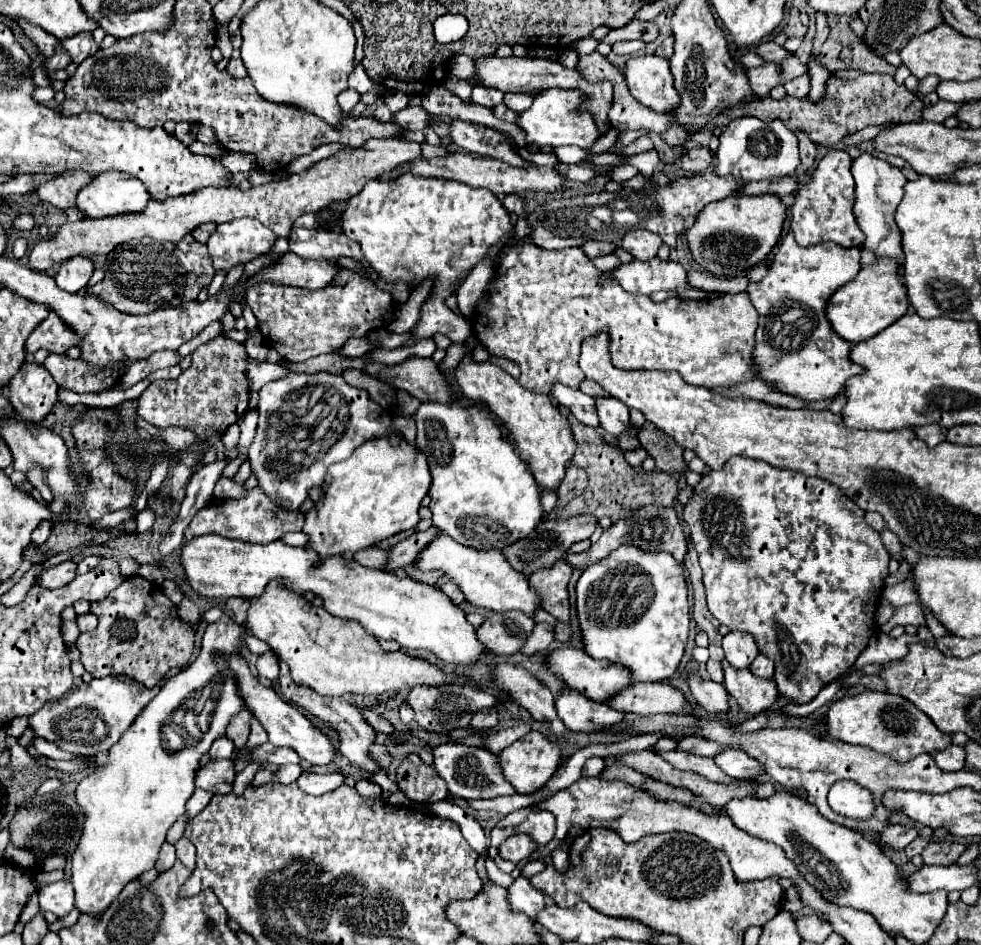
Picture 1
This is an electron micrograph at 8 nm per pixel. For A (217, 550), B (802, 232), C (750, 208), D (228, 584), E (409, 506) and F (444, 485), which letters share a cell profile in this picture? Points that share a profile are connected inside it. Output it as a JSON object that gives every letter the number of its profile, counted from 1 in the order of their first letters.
{"A":1,"B":2,"C":3,"D":1,"E":4,"F":5}

